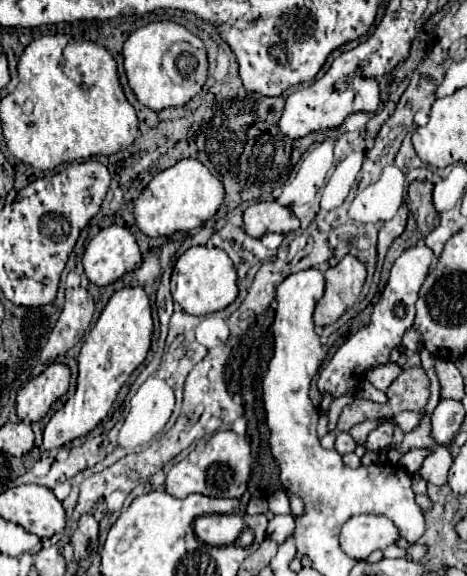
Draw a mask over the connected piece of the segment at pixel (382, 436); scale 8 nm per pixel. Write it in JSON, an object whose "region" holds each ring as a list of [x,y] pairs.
{"region":[[[384,422],[382,426],[378,426],[368,434],[365,448],[368,448],[370,452],[384,452],[390,448],[392,444],[392,432],[394,432],[394,424],[390,422]]]}

